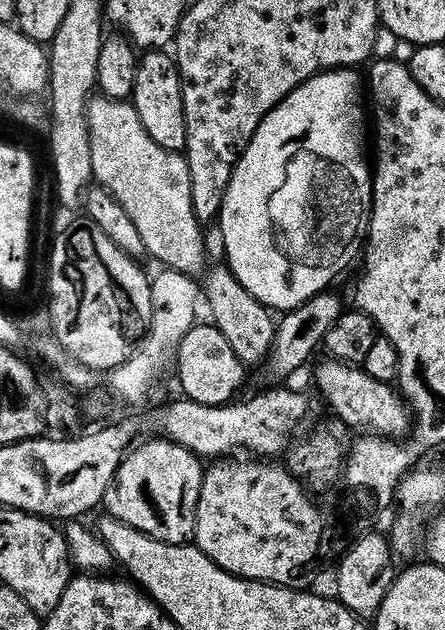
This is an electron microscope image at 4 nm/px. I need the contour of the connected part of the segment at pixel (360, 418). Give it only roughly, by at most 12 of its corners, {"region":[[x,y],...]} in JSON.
{"region":[[325,360],[314,381],[351,431],[394,439],[411,414],[393,384]]}

